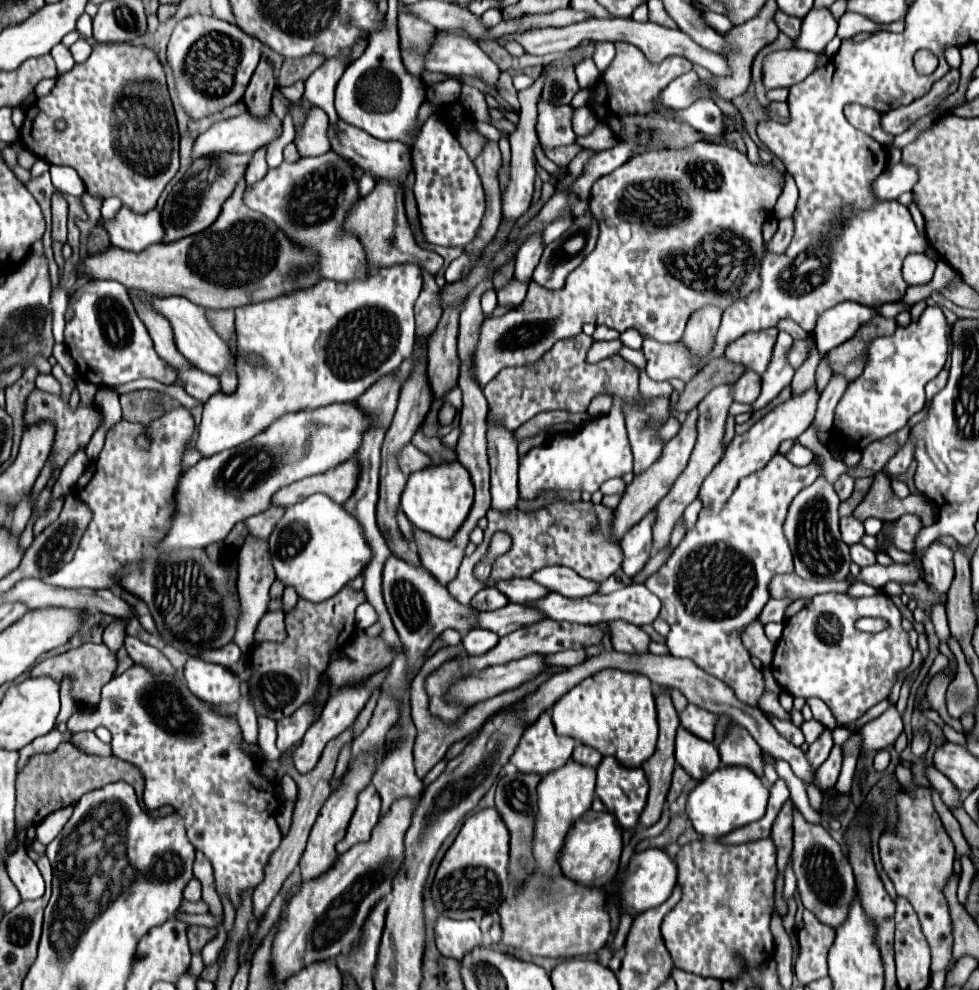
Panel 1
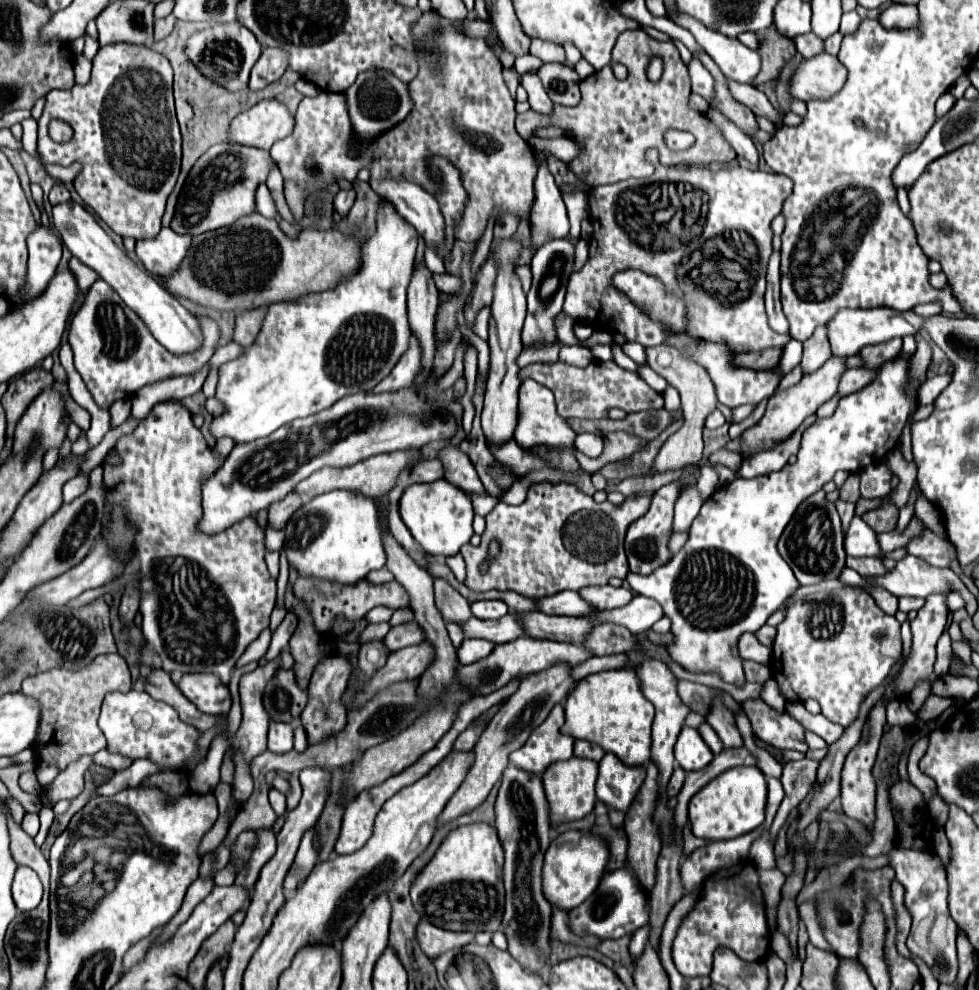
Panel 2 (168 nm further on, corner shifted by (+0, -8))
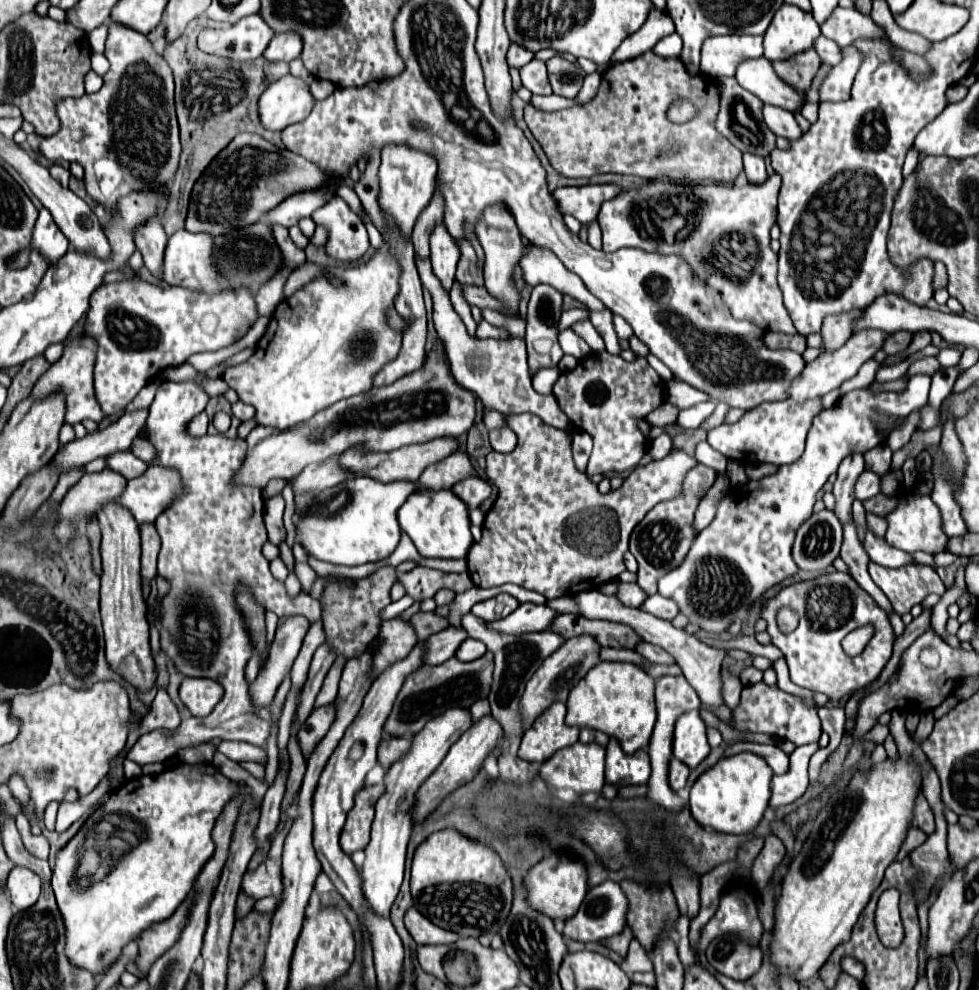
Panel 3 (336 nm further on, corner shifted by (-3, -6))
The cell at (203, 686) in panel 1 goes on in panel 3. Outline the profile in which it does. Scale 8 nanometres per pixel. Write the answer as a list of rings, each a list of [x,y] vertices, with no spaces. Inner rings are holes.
[[[184,678],[180,684],[180,698],[192,716],[208,716],[222,696],[222,686],[210,678]]]

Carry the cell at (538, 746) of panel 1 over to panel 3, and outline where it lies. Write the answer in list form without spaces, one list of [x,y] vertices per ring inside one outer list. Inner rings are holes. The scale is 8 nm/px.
[[[562,702],[552,704],[522,736],[518,756],[528,762],[546,762],[558,750],[572,746],[578,740],[578,728],[564,724],[566,706]]]

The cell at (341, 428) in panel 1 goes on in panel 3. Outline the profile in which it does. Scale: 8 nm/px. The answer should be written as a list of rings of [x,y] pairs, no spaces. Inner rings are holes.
[[[438,344],[428,354],[422,370],[408,374],[390,386],[372,388],[366,394],[346,398],[346,402],[336,402],[334,406],[314,414],[314,418],[288,430],[256,426],[246,438],[246,460],[234,474],[232,484],[264,490],[274,478],[292,480],[308,464],[340,456],[354,446],[362,446],[366,452],[390,452],[408,444],[466,434],[476,416],[474,396],[462,386],[456,386],[442,354],[444,348]]]

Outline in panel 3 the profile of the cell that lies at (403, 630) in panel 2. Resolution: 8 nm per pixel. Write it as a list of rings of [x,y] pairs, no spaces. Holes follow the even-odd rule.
[[[418,612],[410,618],[410,624],[416,630],[416,636],[420,642],[422,642],[422,638],[428,638],[430,634],[436,634],[436,632],[448,628],[448,622],[440,616],[436,616],[434,612]]]

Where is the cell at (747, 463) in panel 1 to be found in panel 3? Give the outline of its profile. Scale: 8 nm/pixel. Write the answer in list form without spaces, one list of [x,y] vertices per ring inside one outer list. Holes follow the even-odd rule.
[[[866,330],[866,334],[854,334],[842,348],[834,352],[822,352],[814,362],[806,364],[802,374],[794,378],[794,382],[788,388],[788,398],[792,398],[796,404],[804,404],[806,400],[820,398],[832,390],[836,390],[844,380],[850,380],[860,370],[862,362],[870,360],[874,352],[880,350],[886,334],[878,334],[878,330]]]

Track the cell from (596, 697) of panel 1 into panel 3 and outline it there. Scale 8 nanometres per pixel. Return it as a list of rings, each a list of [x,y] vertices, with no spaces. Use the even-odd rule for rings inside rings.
[[[598,662],[570,692],[566,724],[578,728],[592,728],[616,738],[626,754],[644,750],[650,742],[656,722],[654,706],[654,678],[640,666],[624,662]]]

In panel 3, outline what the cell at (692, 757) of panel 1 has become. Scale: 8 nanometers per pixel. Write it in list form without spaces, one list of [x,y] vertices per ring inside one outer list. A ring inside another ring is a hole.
[[[698,710],[682,714],[674,728],[674,758],[686,766],[696,768],[708,754],[710,744],[706,740],[706,724],[698,716]]]

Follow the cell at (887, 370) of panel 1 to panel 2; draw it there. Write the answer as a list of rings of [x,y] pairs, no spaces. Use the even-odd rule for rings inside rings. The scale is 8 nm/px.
[[[907,358],[885,362],[879,368],[877,380],[861,388],[859,392],[853,392],[849,396],[843,396],[839,400],[839,406],[833,416],[819,418],[815,424],[811,424],[801,438],[801,448],[795,464],[785,464],[777,472],[769,472],[765,476],[757,478],[737,478],[725,486],[719,486],[711,498],[703,504],[699,516],[693,520],[693,526],[689,530],[689,540],[685,546],[661,568],[657,568],[649,576],[641,574],[627,574],[627,582],[633,588],[633,592],[657,600],[665,616],[671,618],[673,626],[671,632],[675,636],[675,642],[669,644],[669,654],[677,664],[681,664],[689,672],[717,672],[725,682],[731,684],[745,684],[745,674],[741,666],[741,658],[731,654],[731,646],[737,644],[739,636],[743,632],[757,632],[767,618],[783,606],[787,596],[791,596],[799,582],[795,580],[795,574],[787,566],[787,562],[779,556],[777,542],[783,534],[783,528],[795,514],[795,508],[807,500],[811,494],[823,488],[837,470],[845,472],[859,472],[861,468],[879,462],[887,456],[889,450],[897,446],[897,440],[901,436],[901,430],[907,422],[907,414],[911,412],[911,404],[915,394],[907,390]]]

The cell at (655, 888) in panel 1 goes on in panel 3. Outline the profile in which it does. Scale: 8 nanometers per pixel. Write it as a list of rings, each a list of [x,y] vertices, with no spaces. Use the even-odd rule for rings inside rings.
[[[606,880],[594,888],[588,890],[580,910],[566,920],[564,926],[564,936],[580,942],[596,942],[596,940],[606,940],[610,936],[620,934],[626,928],[626,912],[628,912],[628,898],[622,892],[620,884]]]

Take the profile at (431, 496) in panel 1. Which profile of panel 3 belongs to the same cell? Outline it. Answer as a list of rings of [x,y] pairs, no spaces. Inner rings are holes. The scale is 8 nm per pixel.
[[[416,490],[398,510],[400,528],[426,558],[466,558],[472,546],[470,510],[452,490]]]

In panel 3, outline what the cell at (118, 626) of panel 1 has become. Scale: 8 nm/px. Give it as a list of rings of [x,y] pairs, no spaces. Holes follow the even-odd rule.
[[[142,526],[142,582],[152,582],[156,578],[156,558],[160,550],[160,538],[154,526]]]

